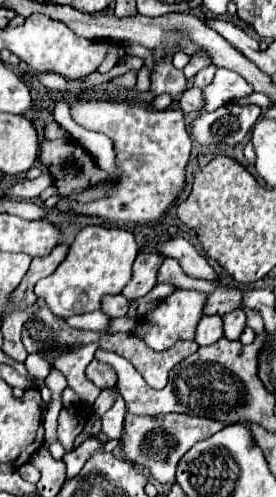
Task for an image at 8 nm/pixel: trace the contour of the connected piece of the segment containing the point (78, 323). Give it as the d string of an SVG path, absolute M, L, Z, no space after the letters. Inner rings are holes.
M93 311L93 313L83 313L83 315L73 315L67 319L69 327L73 329L83 329L83 331L99 331L105 333L111 327L111 317L105 315L103 311Z

